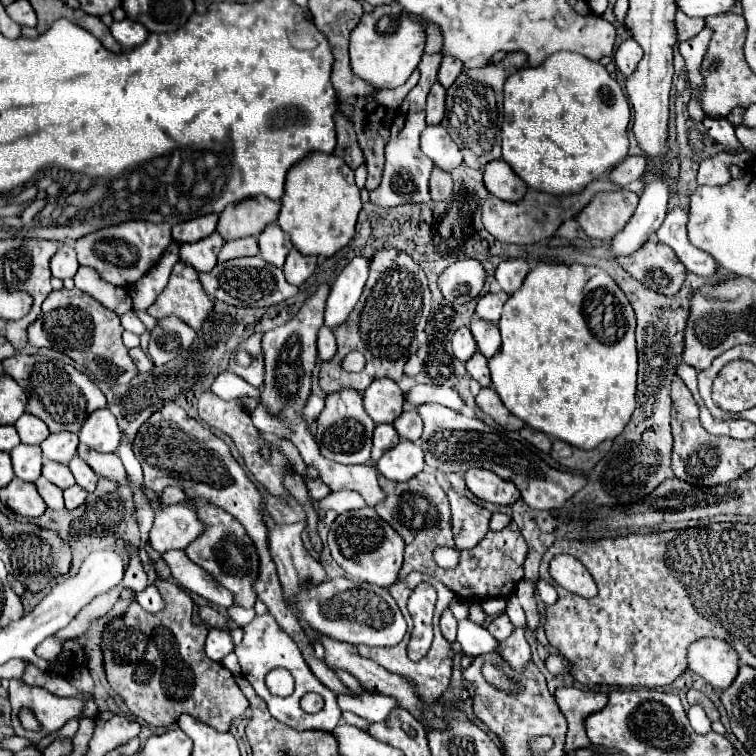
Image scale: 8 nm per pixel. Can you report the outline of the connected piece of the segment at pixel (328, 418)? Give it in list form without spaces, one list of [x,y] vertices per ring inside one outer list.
[[[345,388],[341,392],[329,394],[325,400],[325,408],[317,418],[315,440],[321,448],[321,454],[339,464],[367,464],[371,460],[371,436],[375,422],[369,420],[363,410],[361,396],[353,388]]]

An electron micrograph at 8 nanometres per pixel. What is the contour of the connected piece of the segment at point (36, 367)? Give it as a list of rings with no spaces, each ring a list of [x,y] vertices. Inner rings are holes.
[[[15,354],[3,360],[3,368],[25,390],[27,412],[41,418],[51,428],[51,432],[79,432],[81,424],[91,412],[105,408],[105,394],[99,390],[99,386],[89,380],[89,376],[85,376],[71,364],[65,364],[63,360],[55,360],[43,354]]]

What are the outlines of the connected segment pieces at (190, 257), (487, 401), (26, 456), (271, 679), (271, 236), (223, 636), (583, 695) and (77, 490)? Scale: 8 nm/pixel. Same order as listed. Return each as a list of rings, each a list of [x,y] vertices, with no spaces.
[[[213,232],[211,236],[203,238],[201,242],[183,244],[179,248],[179,260],[193,266],[197,272],[209,272],[217,264],[217,254],[219,254],[223,242],[225,240],[217,232]]]
[[[483,388],[477,398],[475,398],[477,406],[489,414],[501,428],[505,430],[521,430],[525,424],[521,424],[521,420],[517,420],[517,416],[513,416],[503,404],[501,398],[497,396],[497,392],[493,388]]]
[[[19,444],[11,450],[11,460],[13,460],[13,472],[17,478],[25,482],[35,482],[41,476],[43,456],[39,446]]]
[[[277,668],[277,670],[271,670],[267,674],[267,688],[273,692],[273,694],[279,694],[279,696],[291,696],[293,694],[293,676],[291,672],[283,670],[283,668]]]
[[[277,222],[269,224],[259,234],[259,250],[261,250],[259,256],[273,266],[283,266],[285,256],[291,248],[293,248],[293,244],[291,244],[289,236],[285,236],[285,232],[281,232]]]
[[[209,628],[207,642],[205,642],[205,652],[211,660],[223,660],[229,652],[233,652],[233,642],[229,632],[219,630],[219,628]]]
[[[563,686],[555,692],[555,700],[569,722],[565,752],[571,752],[577,748],[589,748],[591,742],[585,732],[585,718],[607,706],[607,694]]]
[[[75,484],[75,486],[71,486],[71,488],[65,490],[65,508],[67,510],[77,508],[77,506],[81,506],[85,502],[85,498],[87,498],[87,492],[81,486]]]

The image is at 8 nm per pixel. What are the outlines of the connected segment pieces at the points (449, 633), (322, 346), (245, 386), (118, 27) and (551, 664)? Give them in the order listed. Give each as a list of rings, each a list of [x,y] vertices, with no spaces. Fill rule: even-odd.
[[[445,610],[445,612],[441,614],[441,632],[443,632],[445,640],[455,642],[455,636],[457,636],[457,620],[455,620],[455,616],[451,614],[451,610]]]
[[[321,328],[319,340],[317,340],[317,348],[319,348],[319,358],[321,358],[323,362],[329,362],[329,360],[335,356],[335,352],[337,352],[333,332],[329,332],[327,328]]]
[[[223,372],[221,376],[217,376],[217,380],[213,380],[211,392],[224,400],[250,396],[260,401],[260,391],[255,390],[253,386],[245,380],[241,380],[241,378],[239,378],[237,374],[233,374],[233,372]]]
[[[121,20],[121,22],[113,22],[109,26],[113,38],[123,46],[123,48],[135,48],[139,44],[145,42],[145,38],[149,36],[149,32],[145,32],[143,24],[137,24],[135,20]]]
[[[549,656],[547,662],[545,662],[545,668],[553,674],[553,676],[559,676],[559,674],[571,674],[573,666],[569,664],[569,660],[565,660],[563,656]]]

